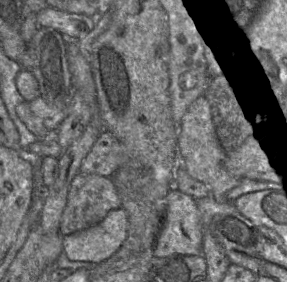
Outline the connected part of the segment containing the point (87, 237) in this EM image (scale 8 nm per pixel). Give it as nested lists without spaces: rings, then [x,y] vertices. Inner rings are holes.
[[[122,207],[111,210],[98,224],[63,236],[63,252],[71,261],[99,264],[118,251],[127,230],[126,211]]]

